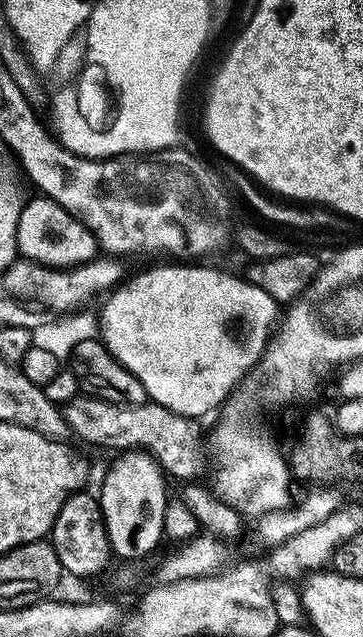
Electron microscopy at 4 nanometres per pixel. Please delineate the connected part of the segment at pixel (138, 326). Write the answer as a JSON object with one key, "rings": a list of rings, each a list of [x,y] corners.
{"rings":[[[204,265],[164,266],[168,267],[152,267],[149,271],[134,276],[133,279],[125,278],[108,295],[110,297],[105,301],[104,308],[98,311],[98,335],[108,347],[108,352],[119,363],[126,365],[126,369],[130,369],[130,373],[134,373],[134,377],[138,377],[138,381],[142,381],[151,402],[162,405],[179,415],[185,415],[187,419],[196,421],[199,420],[199,415],[204,415],[207,411],[214,410],[213,412],[215,412],[227,400],[228,396],[233,394],[233,391],[249,374],[249,371],[256,366],[257,360],[260,359],[260,355],[267,346],[270,330],[277,320],[278,311],[276,315],[276,310],[278,310],[278,304],[274,297],[270,297],[270,293],[266,293],[266,289],[258,289],[258,285],[248,282],[247,278],[240,276],[239,279],[238,276],[231,275],[228,271],[219,271],[216,267],[200,267]]]}

